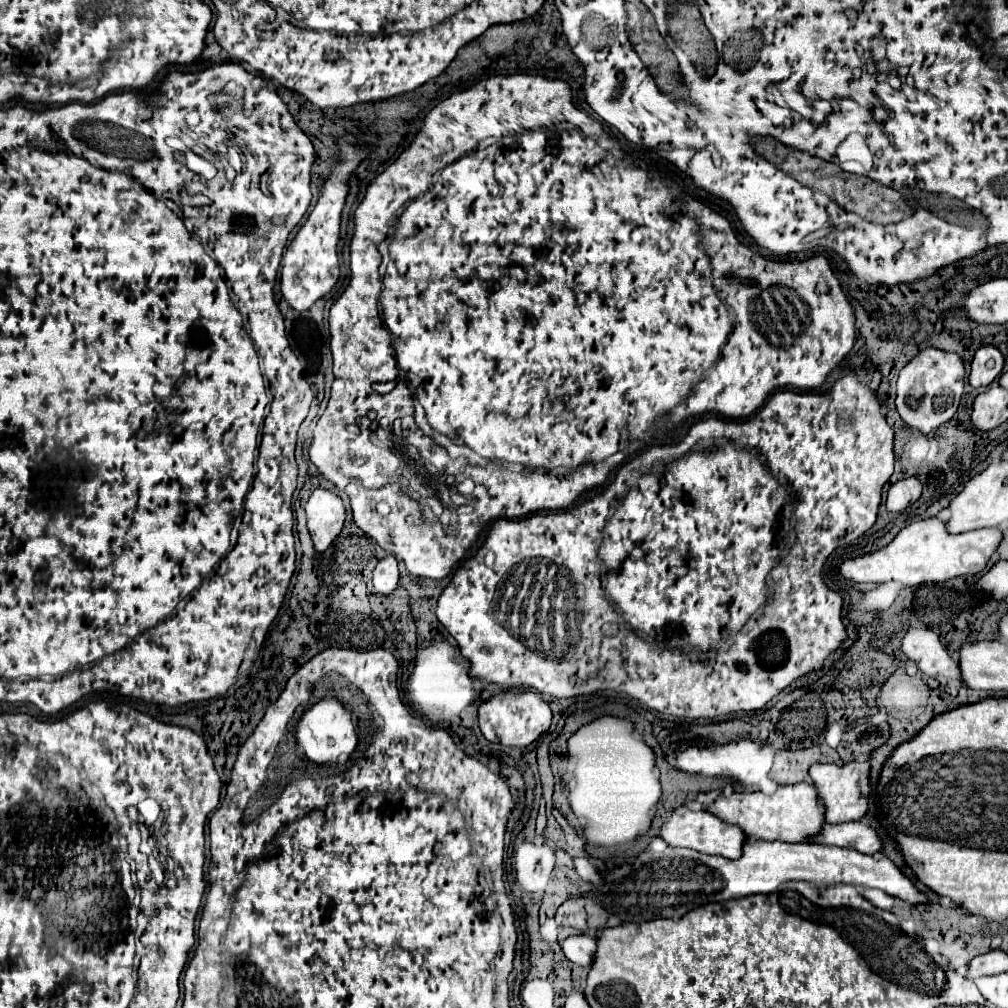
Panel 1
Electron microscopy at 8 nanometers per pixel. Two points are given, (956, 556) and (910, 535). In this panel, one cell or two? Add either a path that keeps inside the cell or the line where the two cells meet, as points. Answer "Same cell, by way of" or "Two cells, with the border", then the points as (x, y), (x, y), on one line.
Same cell, by way of (951, 555)

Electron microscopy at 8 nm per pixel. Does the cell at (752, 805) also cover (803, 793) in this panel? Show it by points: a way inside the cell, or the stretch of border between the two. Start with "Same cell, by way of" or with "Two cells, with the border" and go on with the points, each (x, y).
Same cell, by way of (777, 803)

